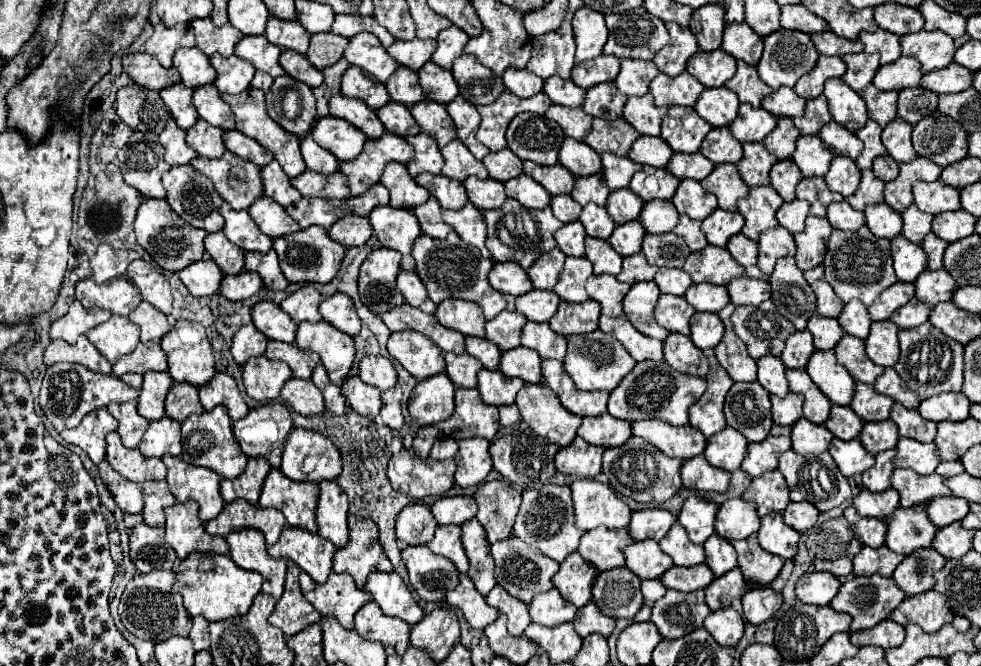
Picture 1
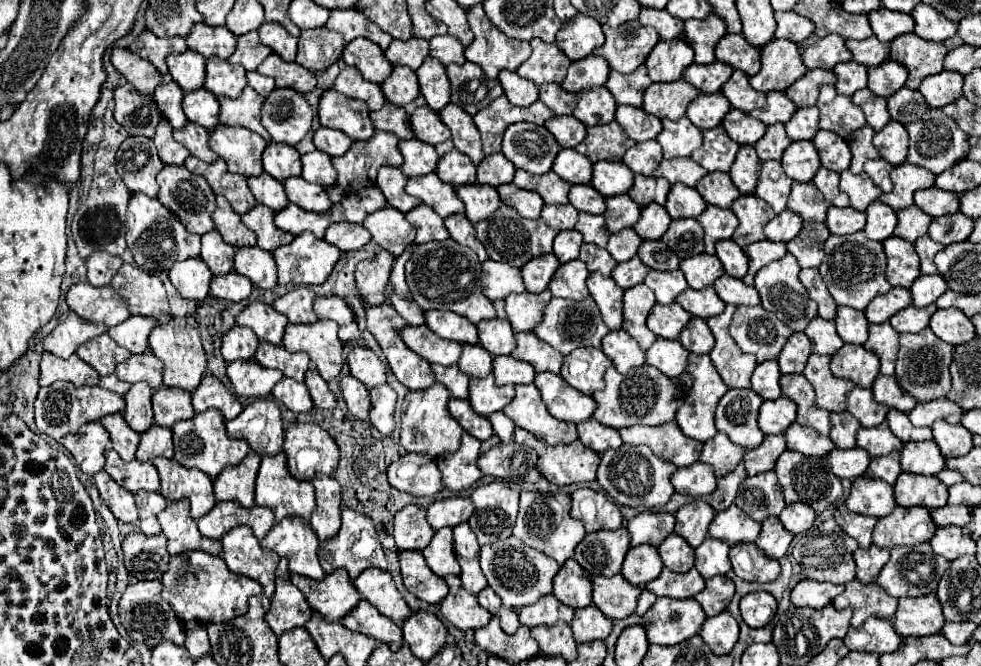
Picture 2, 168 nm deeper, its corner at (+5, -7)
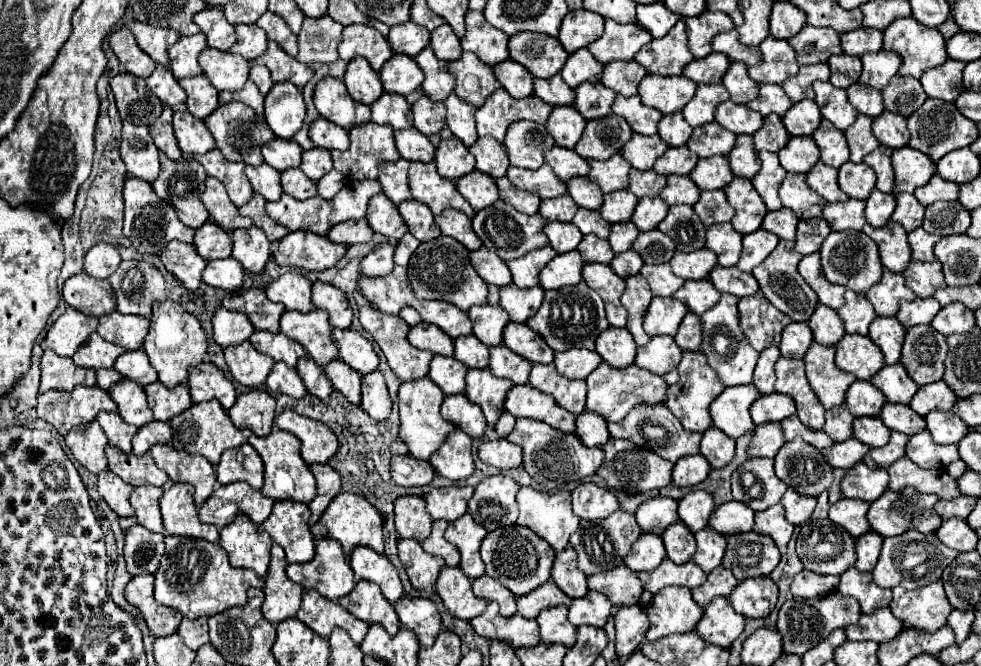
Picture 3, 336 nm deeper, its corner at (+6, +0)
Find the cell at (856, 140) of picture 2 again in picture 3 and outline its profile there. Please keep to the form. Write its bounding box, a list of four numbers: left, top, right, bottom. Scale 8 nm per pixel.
[844,114,880,162]

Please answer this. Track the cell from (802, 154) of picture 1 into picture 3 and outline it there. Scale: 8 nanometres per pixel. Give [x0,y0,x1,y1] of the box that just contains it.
[778,136,818,174]

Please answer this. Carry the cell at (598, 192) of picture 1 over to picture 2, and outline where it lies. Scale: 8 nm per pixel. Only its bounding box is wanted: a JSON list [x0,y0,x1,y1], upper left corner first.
[569,185,605,213]

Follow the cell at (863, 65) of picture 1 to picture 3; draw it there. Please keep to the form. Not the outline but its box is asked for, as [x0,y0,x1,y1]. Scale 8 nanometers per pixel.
[828,54,862,88]

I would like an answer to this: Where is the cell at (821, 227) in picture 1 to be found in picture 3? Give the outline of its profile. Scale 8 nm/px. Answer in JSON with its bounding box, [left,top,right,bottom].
[794,218,830,254]

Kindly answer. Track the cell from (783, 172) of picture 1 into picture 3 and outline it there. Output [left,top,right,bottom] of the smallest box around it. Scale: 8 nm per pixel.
[752,152,788,210]

